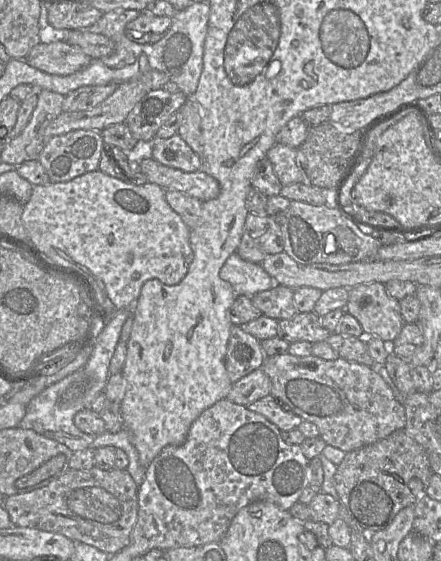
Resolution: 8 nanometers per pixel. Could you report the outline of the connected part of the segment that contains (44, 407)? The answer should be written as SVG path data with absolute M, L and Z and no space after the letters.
M134 305L130 308L126 308L125 310L120 310L117 313L105 313L105 315L106 315L106 324L103 330L99 333L99 335L93 338L92 352L87 363L79 370L66 376L62 380L50 385L42 392L40 392L38 395L36 395L34 398L32 398L29 404L27 405L25 416L19 423L19 427L23 429L32 429L46 438L56 440L66 445L73 452L86 449L88 447L92 447L94 449L97 449L102 446L114 446L116 448L120 448L127 454L129 459L129 464L126 470L130 473L135 483L139 486L145 477L146 469L140 464L139 453L135 448L135 446L132 444L130 440L130 435L126 429L123 428L122 430L116 433L111 433L106 430L102 434L95 435L95 434L87 434L82 432L74 424L75 414L81 411L82 409L90 408L94 399L100 393L103 393L104 387L108 379L108 368L109 368L110 360L114 353L115 347L119 342L119 336L122 326L129 315L133 315L133 321L134 321Z

